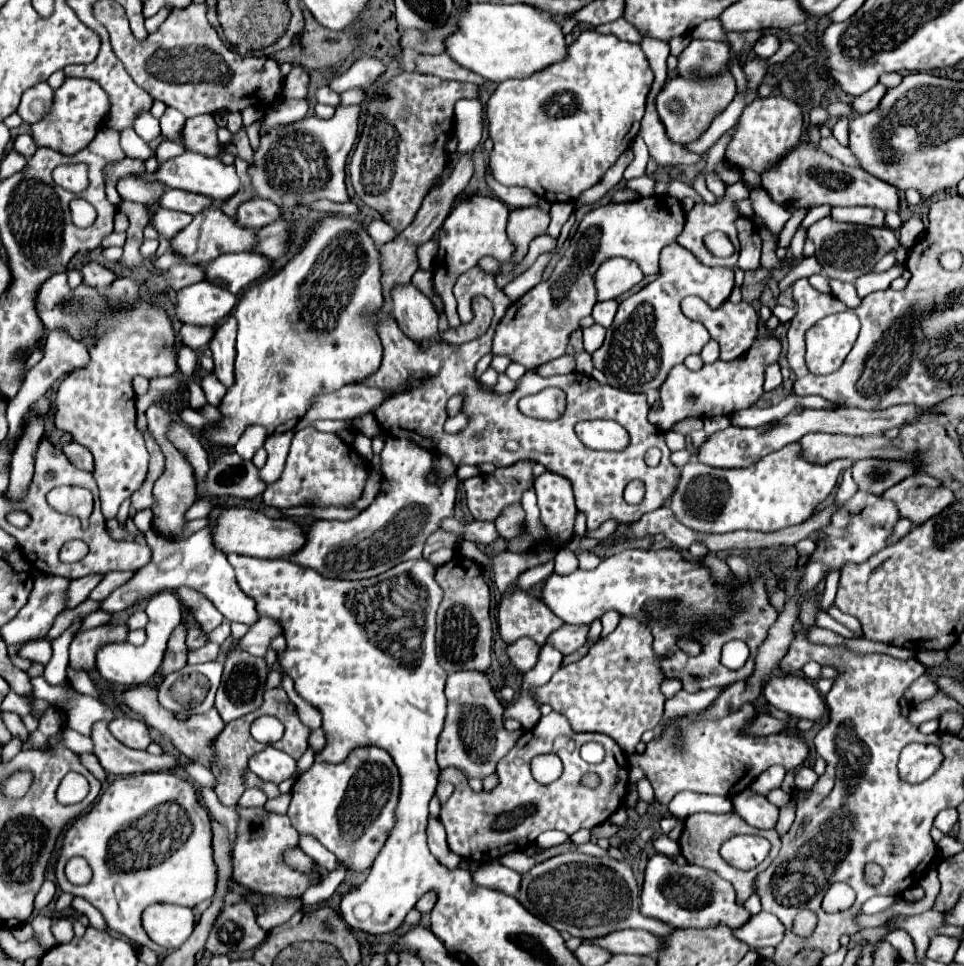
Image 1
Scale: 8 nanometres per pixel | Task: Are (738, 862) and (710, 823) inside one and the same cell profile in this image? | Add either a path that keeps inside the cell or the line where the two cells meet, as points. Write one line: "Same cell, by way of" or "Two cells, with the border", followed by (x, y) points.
Two cells, with the border (753, 835), (733, 836), (733, 838), (727, 840), (723, 844), (723, 846), (721, 846), (720, 849)

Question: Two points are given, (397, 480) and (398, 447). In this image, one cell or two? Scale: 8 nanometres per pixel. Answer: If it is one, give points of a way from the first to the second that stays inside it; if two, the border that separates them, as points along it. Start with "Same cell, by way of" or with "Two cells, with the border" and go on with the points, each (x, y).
Same cell, by way of (397, 464)

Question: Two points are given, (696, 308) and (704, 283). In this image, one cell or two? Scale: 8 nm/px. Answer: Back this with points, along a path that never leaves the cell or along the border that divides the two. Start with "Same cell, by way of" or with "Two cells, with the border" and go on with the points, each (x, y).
Two cells, with the border (709, 333), (703, 324), (691, 320), (683, 314), (680, 307), (681, 302), (686, 297), (695, 295), (701, 297), (711, 308), (715, 309), (728, 299)

